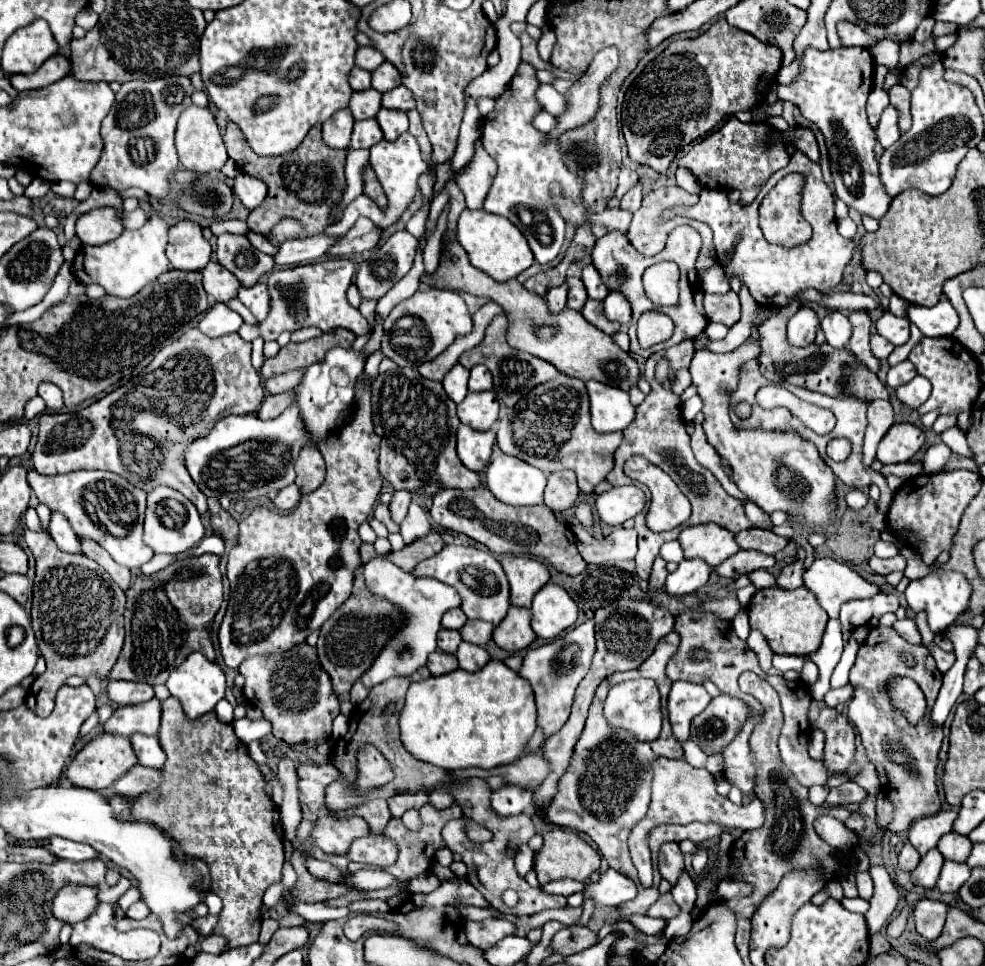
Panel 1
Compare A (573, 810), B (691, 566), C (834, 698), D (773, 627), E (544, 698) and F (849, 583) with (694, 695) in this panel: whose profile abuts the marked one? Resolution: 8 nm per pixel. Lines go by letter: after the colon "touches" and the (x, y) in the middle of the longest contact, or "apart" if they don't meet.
A: touches (668, 716)
B: apart
C: apart
D: apart
E: apart
F: apart

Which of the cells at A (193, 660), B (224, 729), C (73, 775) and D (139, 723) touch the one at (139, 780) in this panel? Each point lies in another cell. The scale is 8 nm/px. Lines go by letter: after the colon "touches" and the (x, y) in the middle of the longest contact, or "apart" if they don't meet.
A: apart
B: touches (152, 789)
C: touches (122, 775)
D: apart

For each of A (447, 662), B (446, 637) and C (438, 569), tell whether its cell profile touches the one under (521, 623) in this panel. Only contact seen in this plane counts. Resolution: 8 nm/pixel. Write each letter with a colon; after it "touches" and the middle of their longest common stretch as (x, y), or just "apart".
A: apart
B: apart
C: touches (504, 617)

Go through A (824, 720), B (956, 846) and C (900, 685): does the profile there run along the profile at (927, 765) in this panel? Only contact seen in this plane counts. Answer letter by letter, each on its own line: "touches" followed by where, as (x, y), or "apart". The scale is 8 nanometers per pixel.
A: touches (850, 722)
B: apart
C: touches (917, 685)

